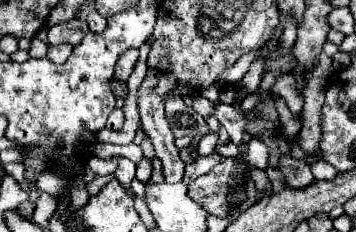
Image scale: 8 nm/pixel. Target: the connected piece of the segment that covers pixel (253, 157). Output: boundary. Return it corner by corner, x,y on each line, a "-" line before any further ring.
250,138
250,142
248,142
248,156
246,156
248,166
264,170
268,166
266,160
268,160
266,144
262,144
262,140
258,140
258,138

